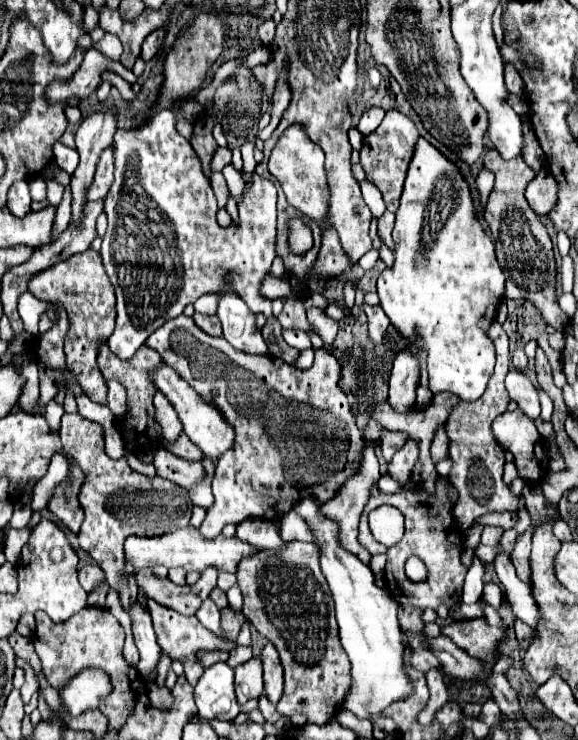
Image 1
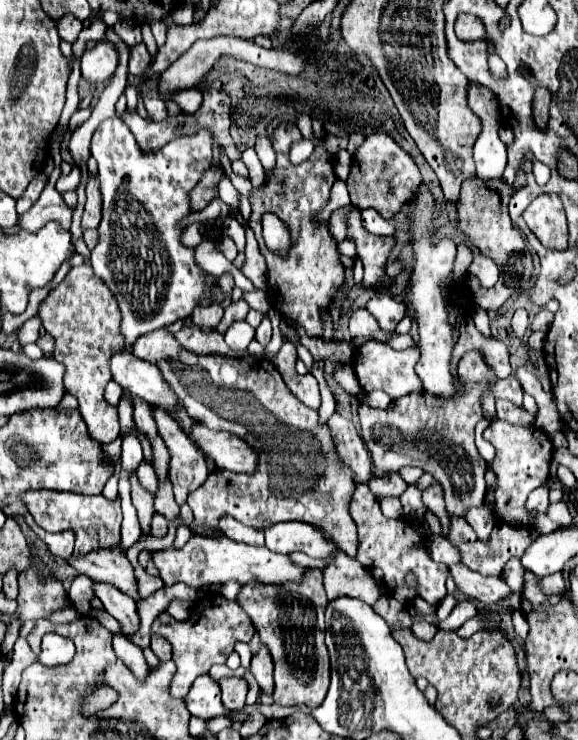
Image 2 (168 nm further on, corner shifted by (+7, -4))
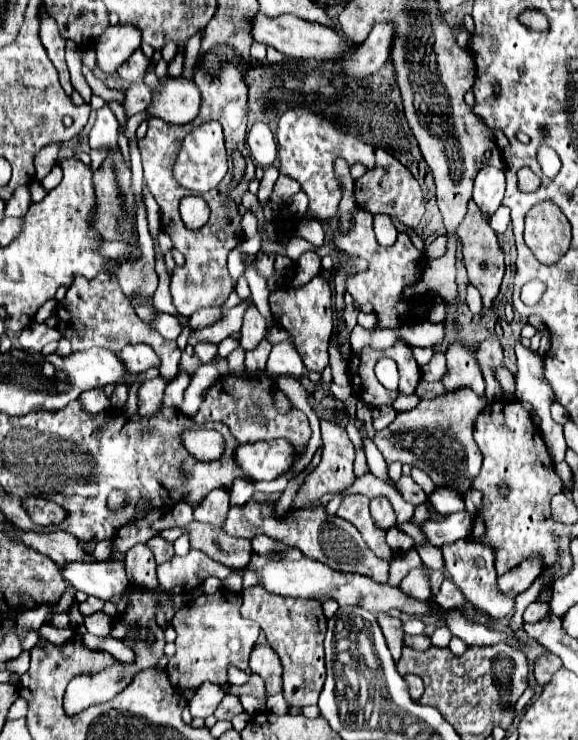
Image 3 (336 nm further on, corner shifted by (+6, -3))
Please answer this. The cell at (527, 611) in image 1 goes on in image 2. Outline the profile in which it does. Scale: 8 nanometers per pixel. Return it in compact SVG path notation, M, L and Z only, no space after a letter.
M484 505L484 509L468 509L468 513L464 517L472 525L472 529L476 531L478 541L488 543L492 527L494 527L494 515L492 515L492 511Z

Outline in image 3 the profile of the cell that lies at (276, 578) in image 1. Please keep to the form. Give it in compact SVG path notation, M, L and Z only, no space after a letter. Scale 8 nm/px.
M253 586L241 592L243 606L241 616L255 620L267 636L269 646L279 654L283 664L283 696L289 706L307 706L317 704L323 682L325 682L325 654L323 654L323 638L325 638L325 616L321 604L317 600L301 600L301 598L281 598L267 592L261 586Z

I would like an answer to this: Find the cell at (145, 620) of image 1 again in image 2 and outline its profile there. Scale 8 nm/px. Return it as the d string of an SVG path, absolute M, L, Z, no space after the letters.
M96 583L94 593L104 603L104 609L120 623L126 637L132 637L140 629L136 601L132 601L130 597L124 597L124 593L120 593L118 589L112 589L112 585L104 585L104 583Z

